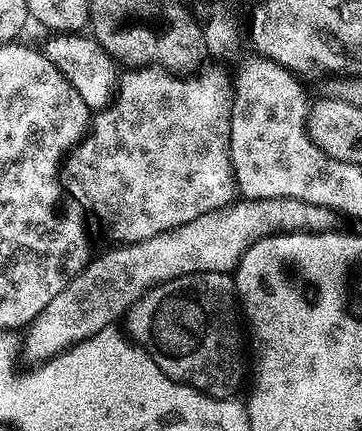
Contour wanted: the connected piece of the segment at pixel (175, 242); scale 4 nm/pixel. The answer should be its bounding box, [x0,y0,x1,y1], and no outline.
[24,199,335,362]

